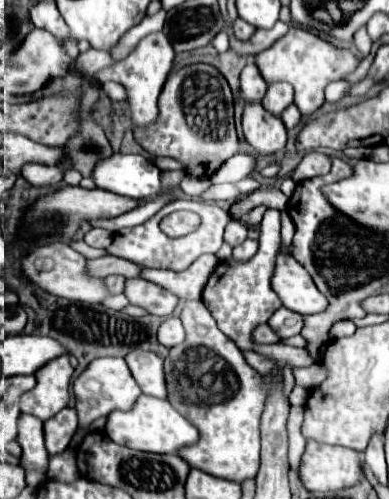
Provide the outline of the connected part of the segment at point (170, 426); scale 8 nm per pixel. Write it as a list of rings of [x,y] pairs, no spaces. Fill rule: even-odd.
[[[145,394],[137,400],[137,404],[131,410],[127,412],[115,410],[107,420],[105,432],[117,444],[131,446],[133,450],[141,450],[141,452],[153,452],[153,454],[177,454],[177,450],[195,444],[199,440],[199,430],[187,418],[183,418],[169,404],[169,400],[161,400]]]

